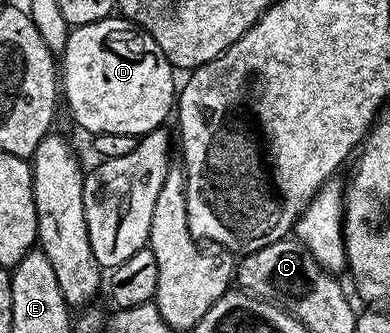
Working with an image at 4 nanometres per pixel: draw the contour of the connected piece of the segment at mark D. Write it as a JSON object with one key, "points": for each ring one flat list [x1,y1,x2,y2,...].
{"points":[[102,18,93,24,85,24,84,26,76,26,67,35,67,43,61,52,61,98,67,101,67,110,71,113,71,118,83,130,88,130,88,135,104,134,105,132,125,132,126,134,134,134,142,136,150,130,155,130,167,117,171,114,171,105,177,102,177,82,175,86,176,71,173,69,169,59,165,56,165,52,161,52,161,48,157,44,157,40,153,40,150,34,142,28,136,28,131,24,124,24,122,21,115,22,111,18]]}

